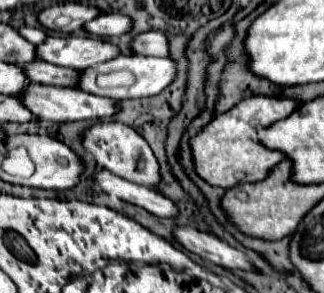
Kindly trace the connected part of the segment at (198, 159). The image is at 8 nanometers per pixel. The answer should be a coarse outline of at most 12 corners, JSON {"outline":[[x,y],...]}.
{"outline":[[253,96],[189,140],[211,186],[257,182],[285,156],[253,138],[295,100]]}

